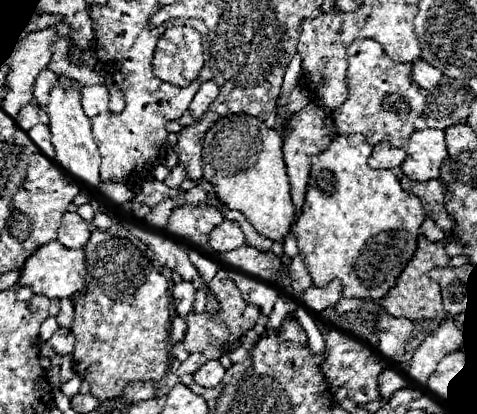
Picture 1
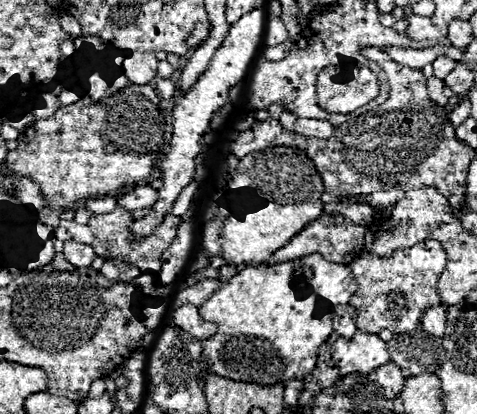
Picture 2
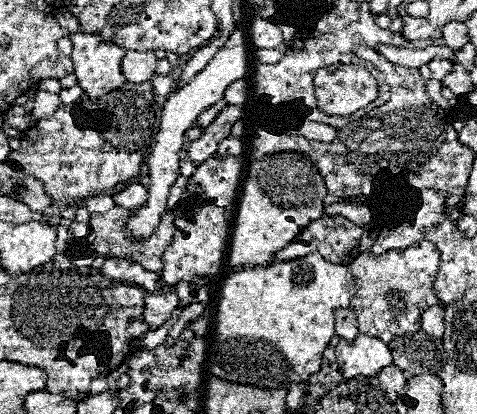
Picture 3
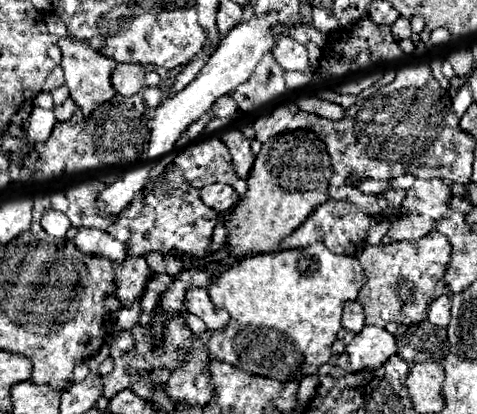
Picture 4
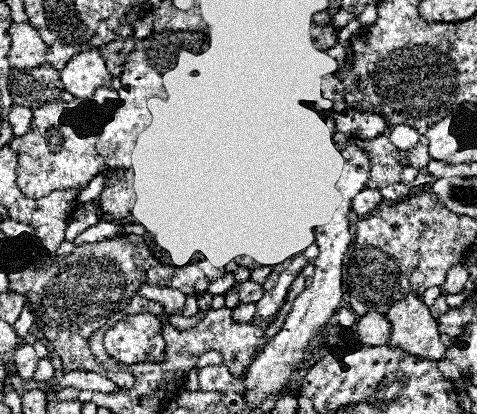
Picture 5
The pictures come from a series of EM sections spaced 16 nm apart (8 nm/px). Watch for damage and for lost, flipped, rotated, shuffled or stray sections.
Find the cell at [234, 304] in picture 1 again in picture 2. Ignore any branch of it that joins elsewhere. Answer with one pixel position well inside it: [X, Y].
[111, 231]

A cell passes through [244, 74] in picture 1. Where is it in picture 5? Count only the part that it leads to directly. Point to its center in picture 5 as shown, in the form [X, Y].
[70, 295]

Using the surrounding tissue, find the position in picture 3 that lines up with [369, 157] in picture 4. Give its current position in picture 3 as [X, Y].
[362, 175]

